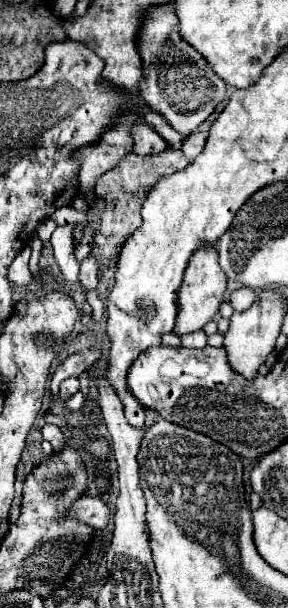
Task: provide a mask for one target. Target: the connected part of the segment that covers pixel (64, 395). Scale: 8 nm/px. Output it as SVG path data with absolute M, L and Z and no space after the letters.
M69 377L69 379L65 379L65 381L61 383L61 387L59 387L59 397L61 397L63 401L67 401L67 399L73 397L77 391L79 391L79 379L77 379L77 377Z

